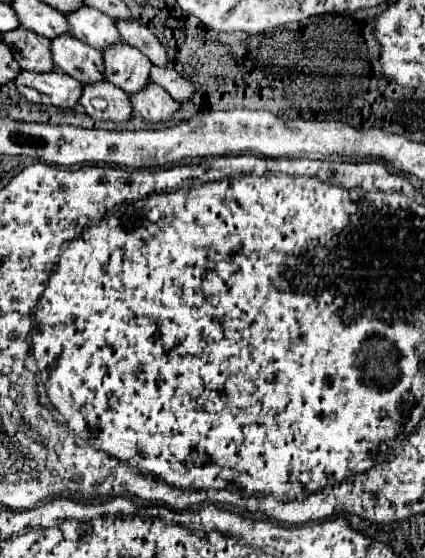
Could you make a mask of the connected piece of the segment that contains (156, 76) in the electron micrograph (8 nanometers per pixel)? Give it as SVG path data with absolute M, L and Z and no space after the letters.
M153 66L151 68L151 82L159 84L161 88L165 88L169 92L169 96L177 102L189 102L195 94L195 88L189 80L185 80L179 72L171 70L171 68L159 68Z

